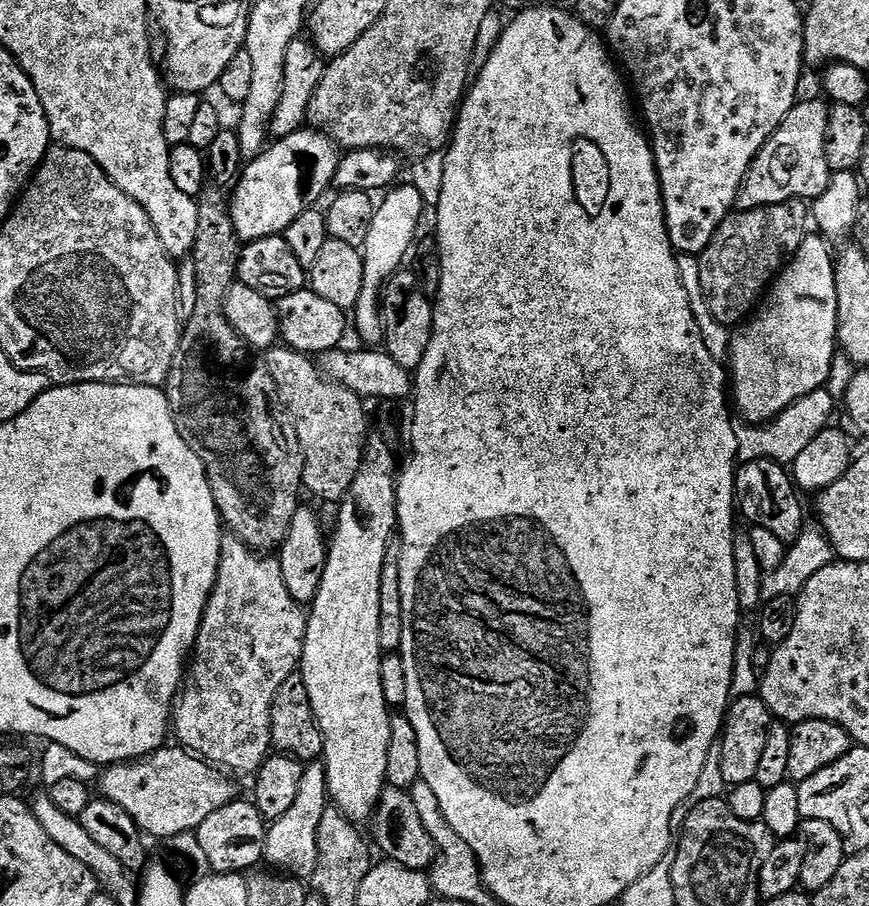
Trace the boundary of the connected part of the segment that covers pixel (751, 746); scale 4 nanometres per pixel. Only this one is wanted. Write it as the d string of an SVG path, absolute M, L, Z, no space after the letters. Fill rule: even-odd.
M763 702L748 704L745 708L729 707L724 717L724 727L720 729L714 746L710 746L710 754L706 758L706 766L702 770L702 778L698 778L698 786L692 791L691 799L716 800L719 796L727 797L733 788L757 779L756 771L764 760L764 751L768 748L768 731L774 725L774 717Z

